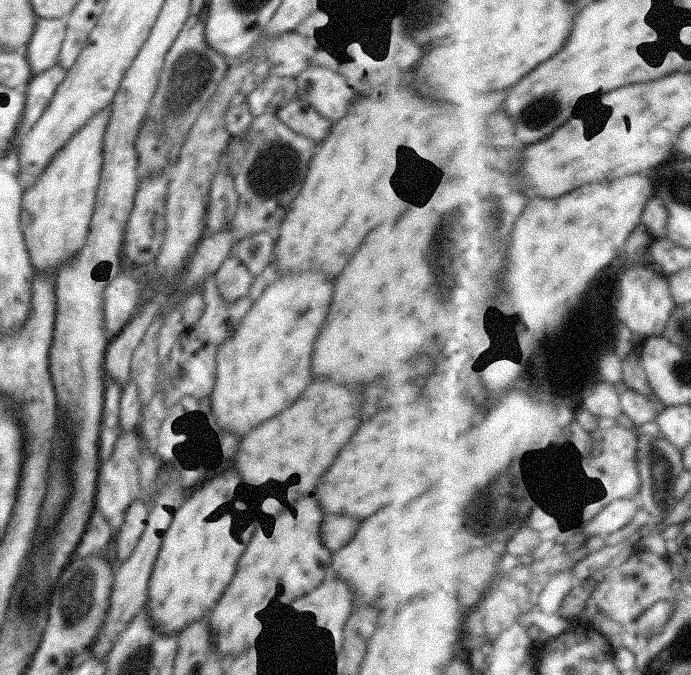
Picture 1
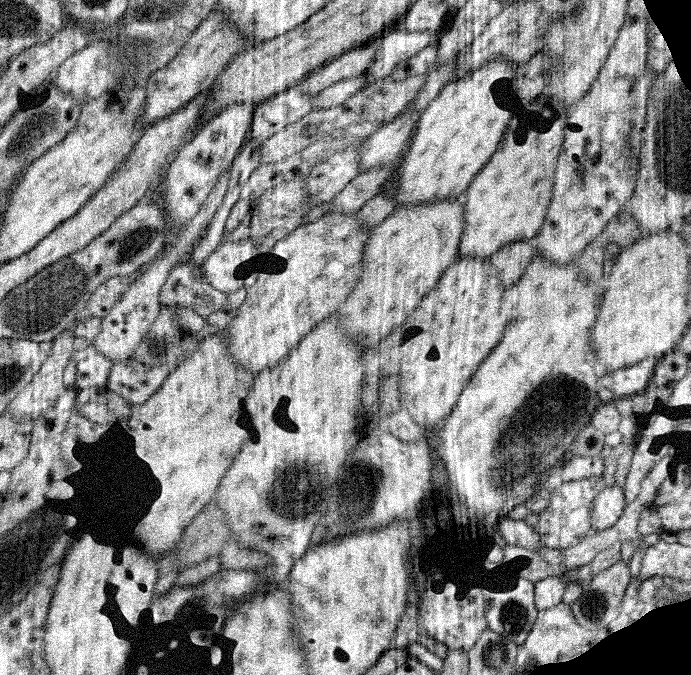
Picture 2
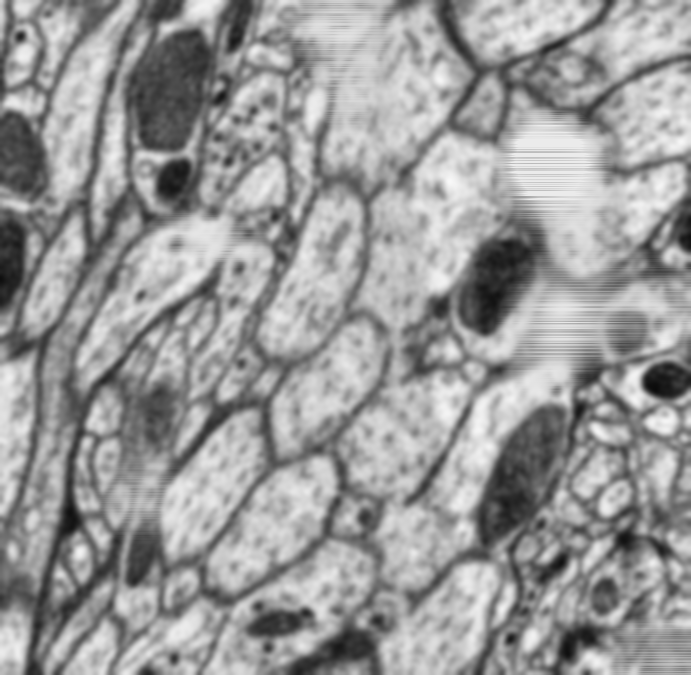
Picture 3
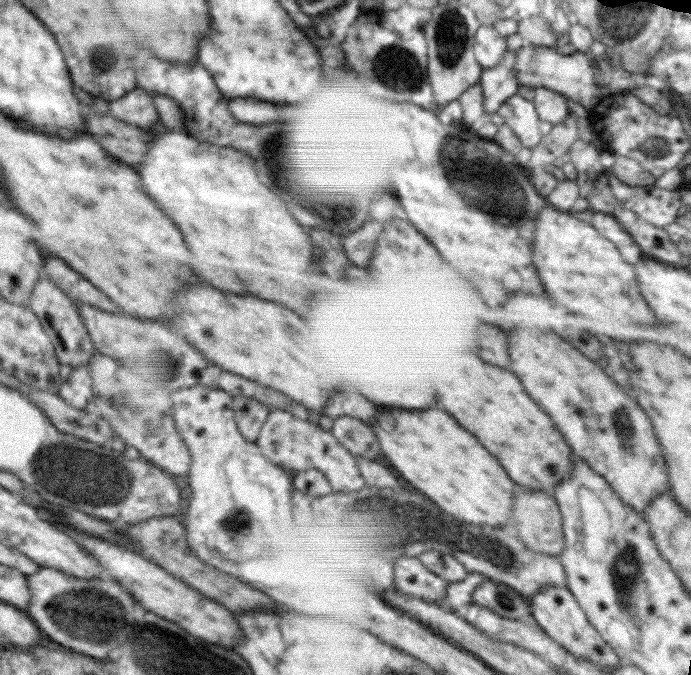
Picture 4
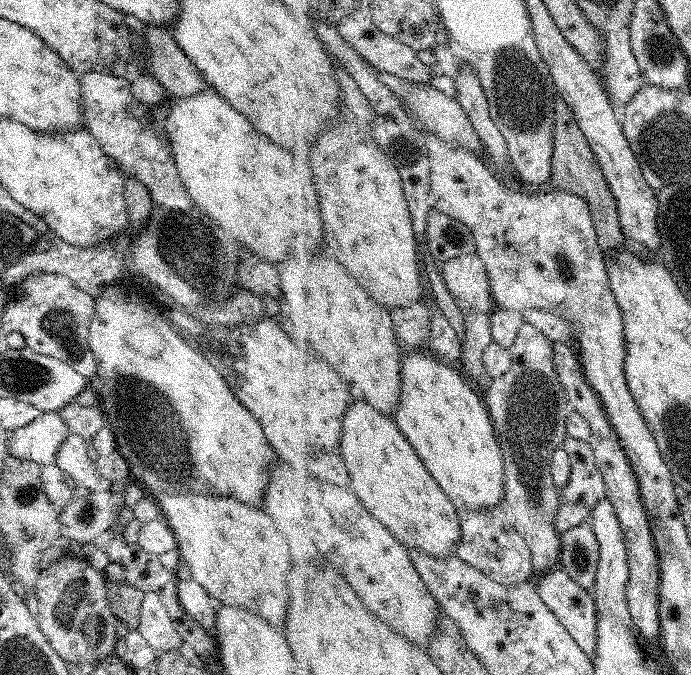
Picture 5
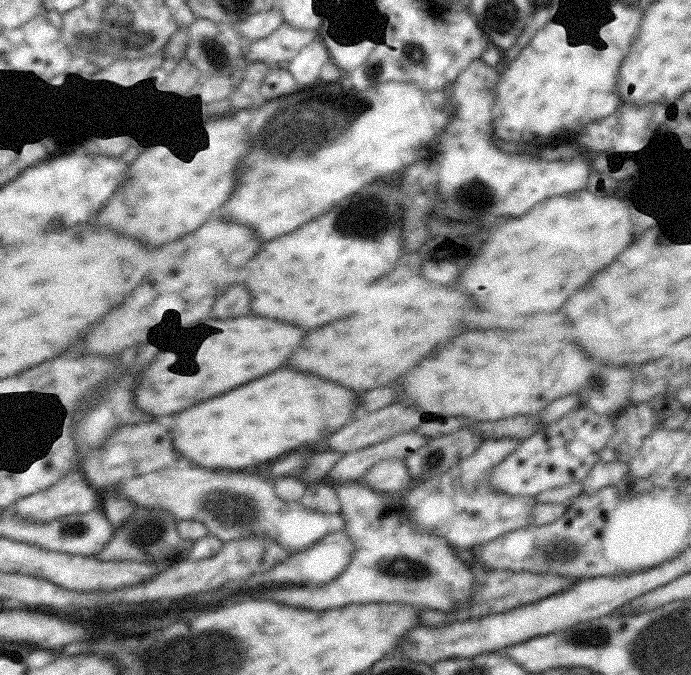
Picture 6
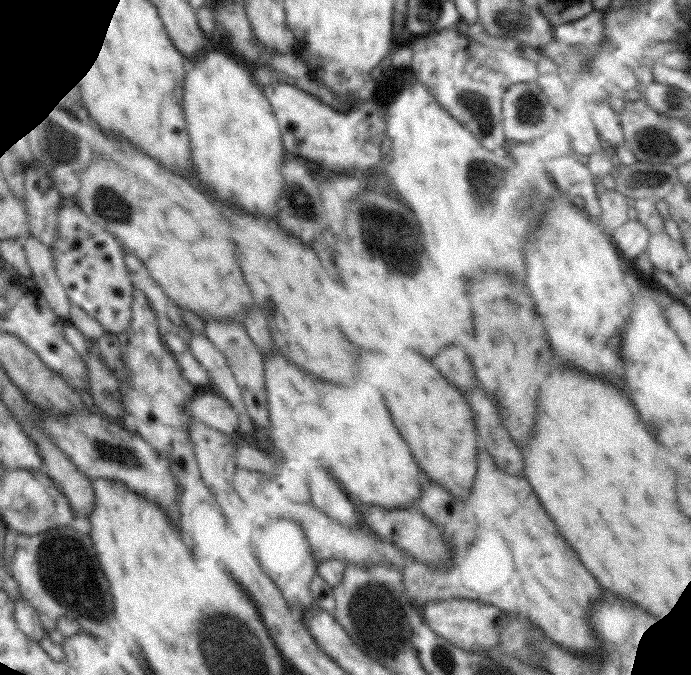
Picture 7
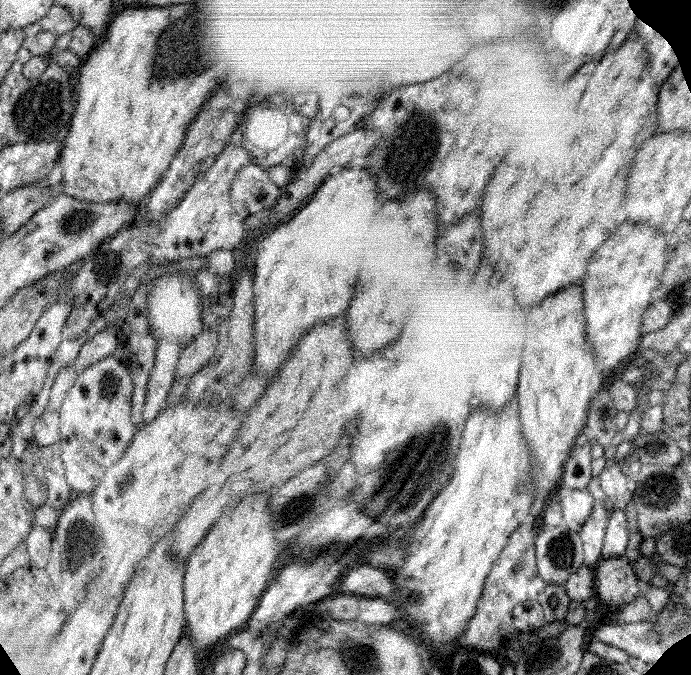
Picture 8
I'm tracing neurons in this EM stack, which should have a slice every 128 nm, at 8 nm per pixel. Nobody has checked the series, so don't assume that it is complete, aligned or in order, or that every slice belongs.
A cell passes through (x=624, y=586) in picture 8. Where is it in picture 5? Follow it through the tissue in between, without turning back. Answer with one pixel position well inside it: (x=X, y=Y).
(x=35, y=444)

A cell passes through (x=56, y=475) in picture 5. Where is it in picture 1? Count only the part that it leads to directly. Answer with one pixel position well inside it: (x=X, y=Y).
(x=620, y=513)

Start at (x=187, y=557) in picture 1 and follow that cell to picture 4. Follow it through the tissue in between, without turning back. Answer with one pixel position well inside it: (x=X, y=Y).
(x=427, y=448)

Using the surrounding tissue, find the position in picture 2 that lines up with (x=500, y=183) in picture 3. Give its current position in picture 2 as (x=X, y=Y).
(x=262, y=542)

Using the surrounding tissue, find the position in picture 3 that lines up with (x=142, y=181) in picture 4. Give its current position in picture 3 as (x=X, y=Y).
(x=451, y=114)

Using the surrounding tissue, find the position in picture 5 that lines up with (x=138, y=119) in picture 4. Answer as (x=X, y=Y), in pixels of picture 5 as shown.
(x=166, y=100)

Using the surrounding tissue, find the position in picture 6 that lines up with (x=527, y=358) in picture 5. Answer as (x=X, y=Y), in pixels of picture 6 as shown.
(x=293, y=514)

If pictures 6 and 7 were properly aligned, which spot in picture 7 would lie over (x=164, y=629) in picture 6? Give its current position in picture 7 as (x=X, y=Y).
(x=296, y=673)

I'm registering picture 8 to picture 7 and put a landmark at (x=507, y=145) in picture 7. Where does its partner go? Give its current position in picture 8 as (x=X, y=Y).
(x=539, y=527)

